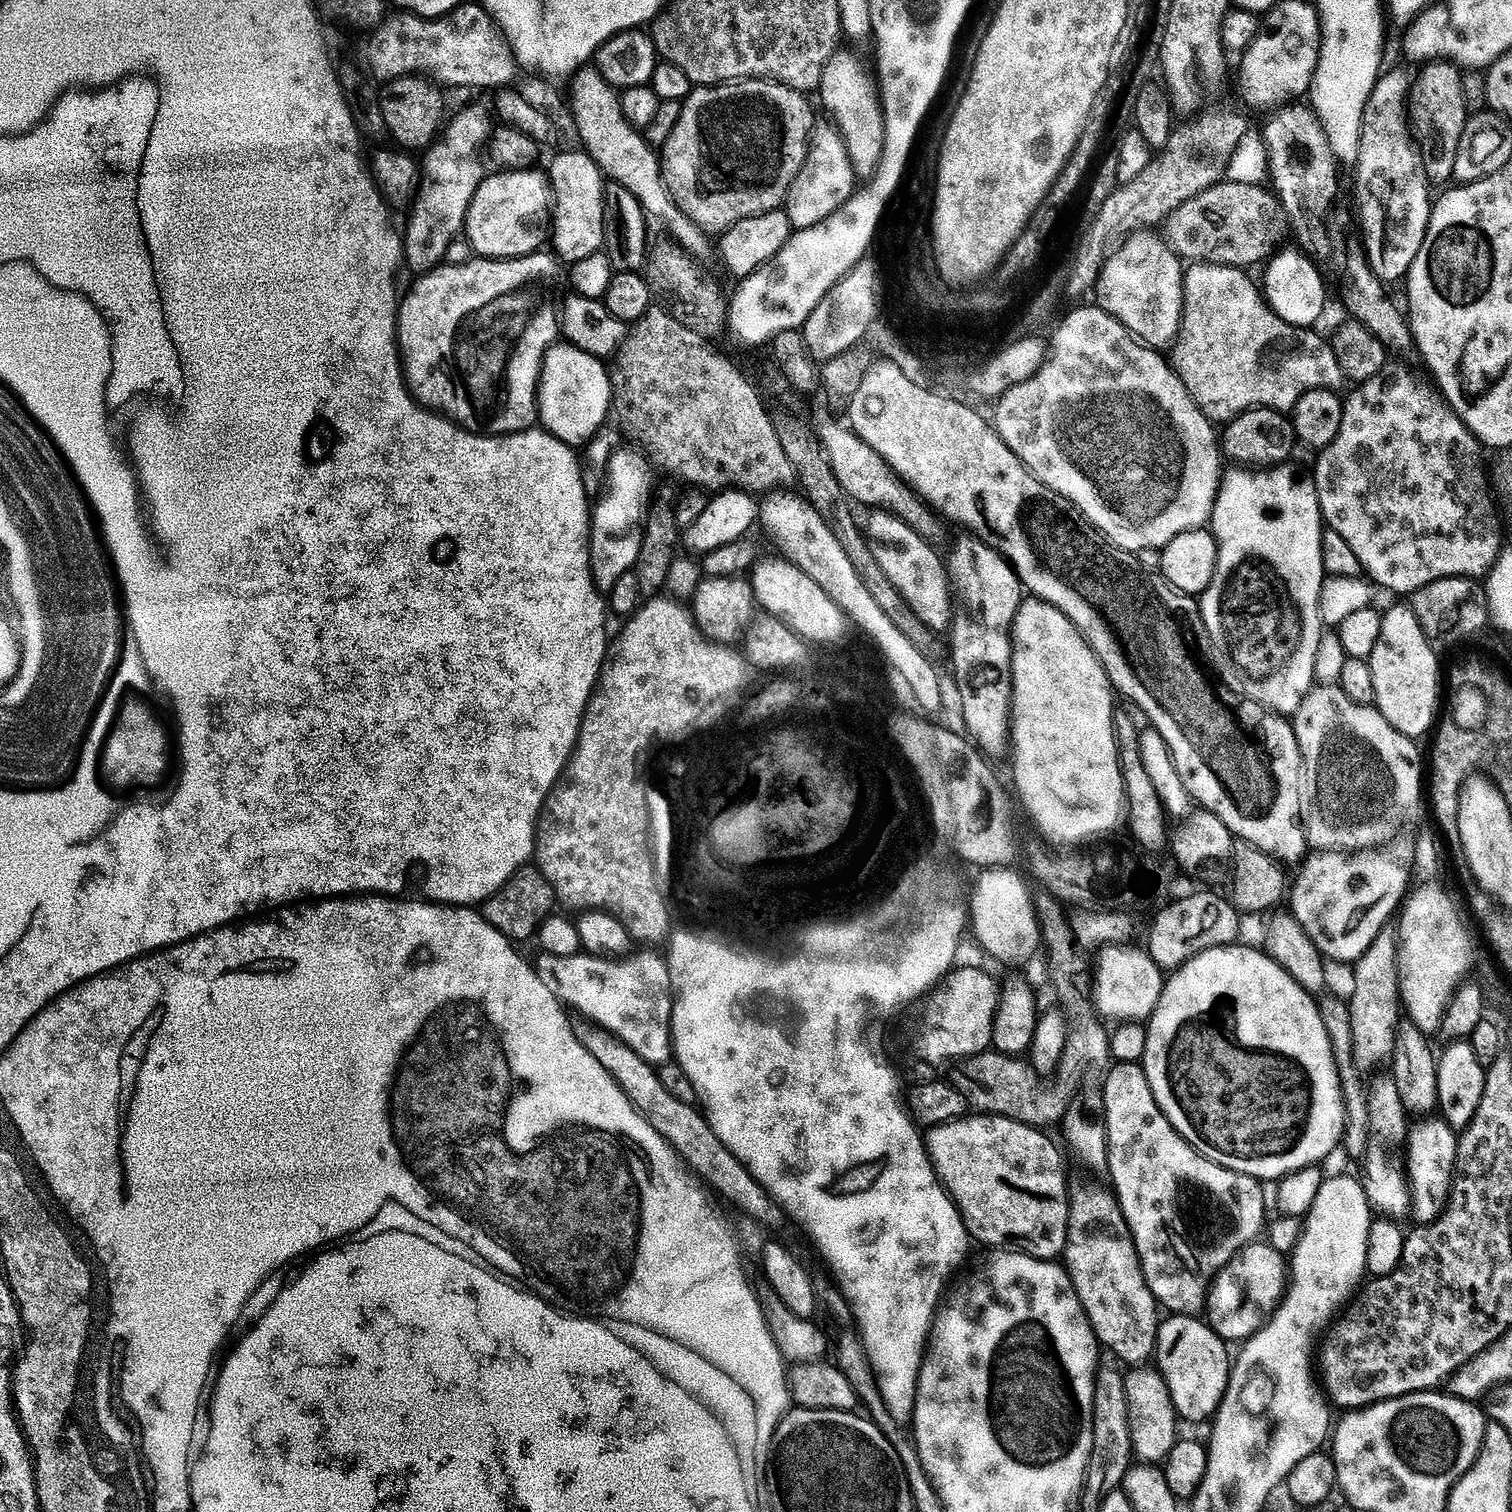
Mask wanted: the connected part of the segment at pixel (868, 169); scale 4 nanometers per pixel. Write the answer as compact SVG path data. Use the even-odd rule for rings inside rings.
M837 51L828 60L820 79L818 96L821 96L825 108L832 114L842 141L848 152L855 175L862 180L872 178L881 164L885 146L884 113L875 83L868 78L859 60L852 54Z

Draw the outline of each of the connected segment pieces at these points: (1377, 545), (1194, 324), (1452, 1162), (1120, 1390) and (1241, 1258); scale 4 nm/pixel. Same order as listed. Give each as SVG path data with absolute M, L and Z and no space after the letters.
M1400 376L1397 380L1390 381L1385 388L1370 393L1361 404L1349 403L1344 409L1344 421L1339 438L1331 448L1323 453L1324 460L1317 462L1316 473L1314 473L1316 489L1320 495L1320 511L1325 525L1338 530L1338 534L1342 534L1342 538L1346 538L1346 542L1354 549L1354 554L1358 554L1358 562L1362 562L1364 576L1367 579L1389 594L1397 592L1400 595L1397 597L1400 598L1411 597L1413 594L1421 592L1426 586L1446 578L1455 576L1487 577L1499 560L1502 551L1502 545L1500 545L1502 516L1498 511L1497 501L1494 499L1493 489L1490 487L1489 469L1484 469L1485 449L1476 439L1474 433L1460 421L1458 413L1448 407L1447 403L1431 387L1429 388L1415 384L1408 376Z
M1191 263L1185 271L1185 311L1184 311L1184 336L1188 338L1188 352L1187 358L1178 363L1178 370L1181 380L1187 386L1188 393L1195 399L1197 405L1201 408L1208 407L1205 413L1209 420L1213 423L1229 424L1238 419L1239 416L1251 411L1254 408L1274 409L1276 412L1283 412L1285 414L1295 411L1298 402L1305 396L1306 393L1321 389L1326 382L1330 382L1331 387L1338 387L1342 376L1342 372L1336 363L1335 347L1328 341L1328 343L1318 334L1316 330L1296 328L1292 324L1288 324L1282 319L1272 308L1269 307L1267 299L1259 285L1254 284L1253 280L1245 269L1212 265L1207 263Z
M1434 1117L1421 1119L1424 1121L1413 1128L1408 1140L1408 1154L1406 1153L1406 1171L1412 1193L1412 1216L1422 1226L1432 1224L1444 1212L1456 1173L1459 1144L1457 1131L1446 1120Z
M1105 1351L1101 1355L1096 1369L1096 1389L1094 1390L1094 1454L1092 1465L1088 1468L1087 1487L1092 1488L1096 1498L1119 1489L1124 1483L1126 1474L1134 1465L1134 1449L1132 1446L1132 1427L1130 1426L1130 1402L1126 1394L1126 1372L1114 1353Z
M1267 1242L1248 1245L1212 1281L1206 1305L1207 1323L1225 1342L1247 1342L1268 1323L1272 1313L1280 1307L1289 1280L1285 1253L1274 1250Z

